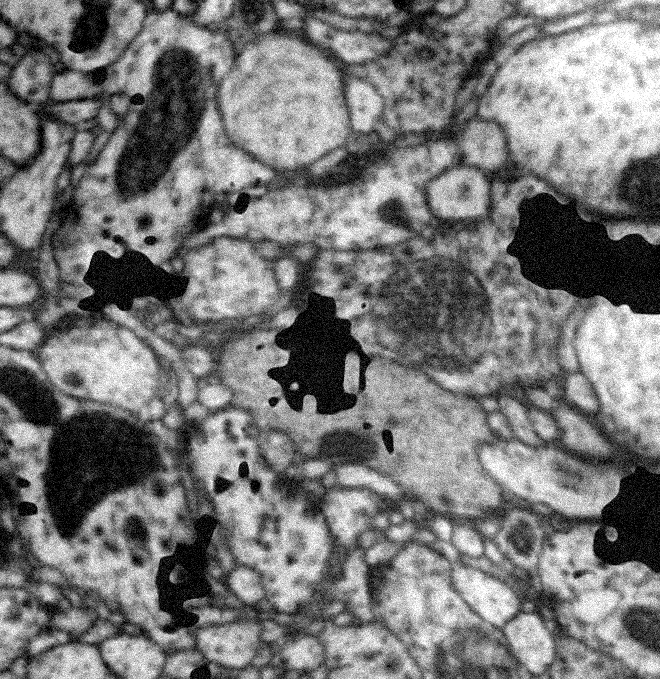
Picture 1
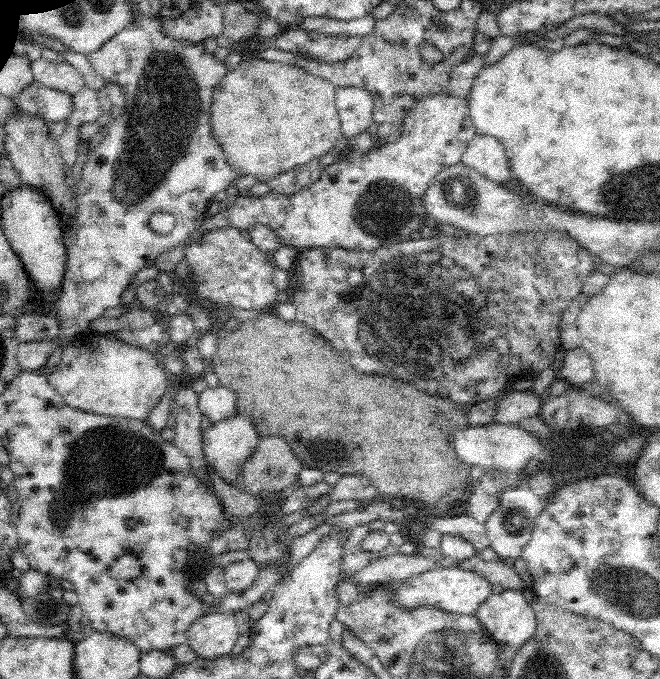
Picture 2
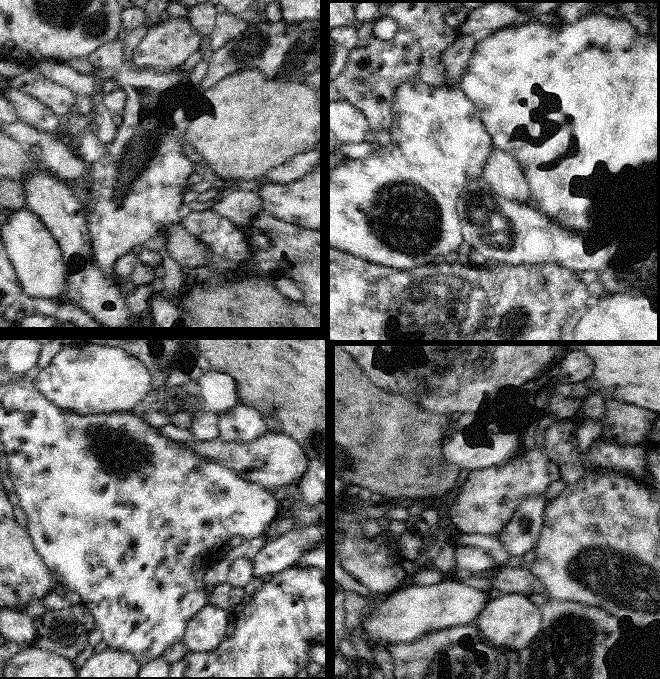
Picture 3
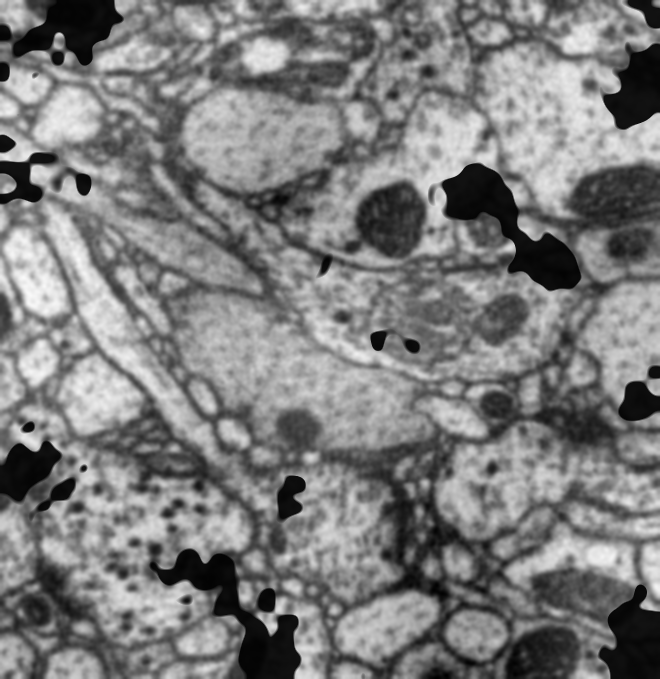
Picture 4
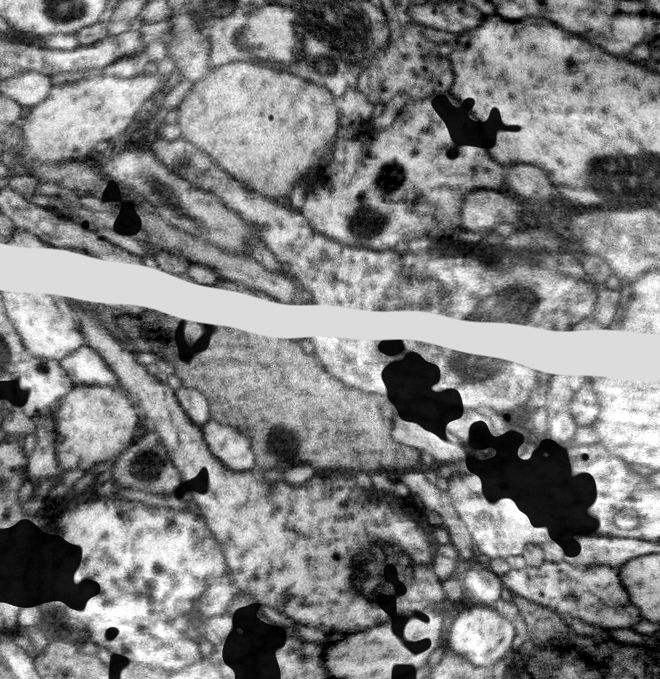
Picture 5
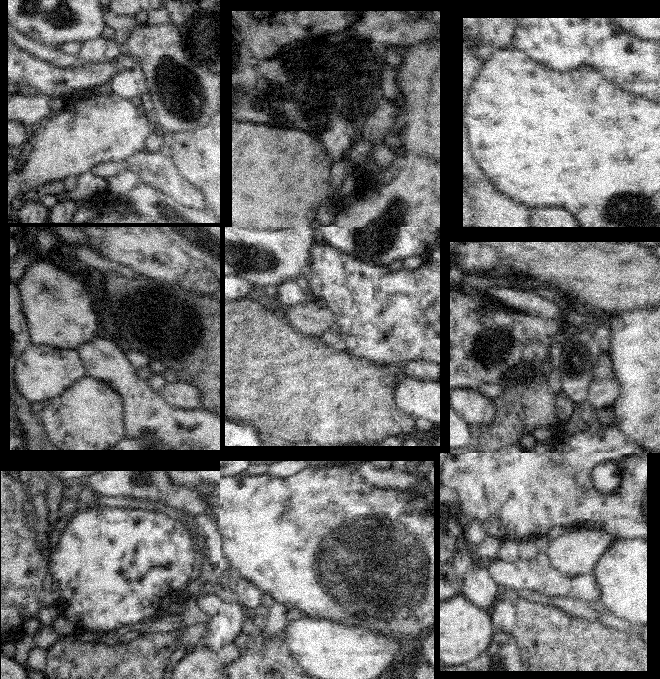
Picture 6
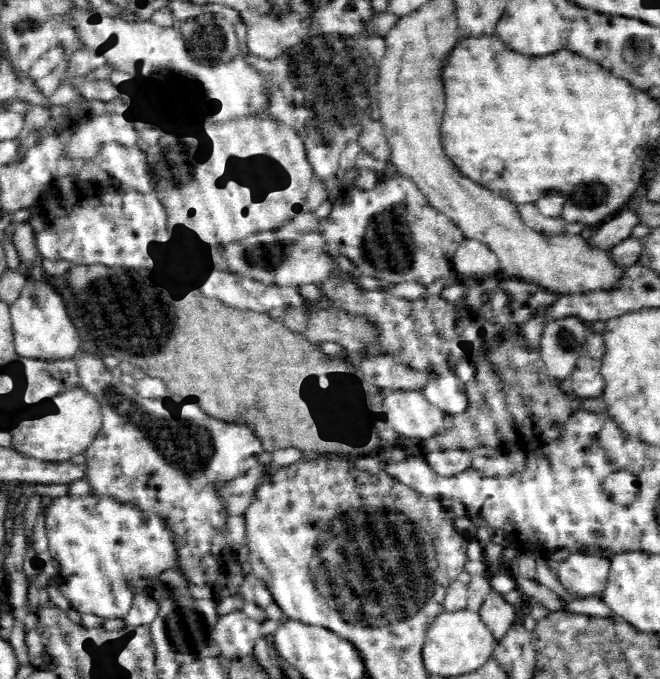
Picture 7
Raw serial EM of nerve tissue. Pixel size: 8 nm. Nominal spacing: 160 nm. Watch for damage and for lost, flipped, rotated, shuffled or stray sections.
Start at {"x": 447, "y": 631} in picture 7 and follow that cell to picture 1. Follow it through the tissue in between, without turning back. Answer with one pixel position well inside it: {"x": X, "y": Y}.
{"x": 530, "y": 641}

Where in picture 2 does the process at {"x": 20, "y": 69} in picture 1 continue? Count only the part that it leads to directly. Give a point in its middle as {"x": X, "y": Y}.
{"x": 15, "y": 74}

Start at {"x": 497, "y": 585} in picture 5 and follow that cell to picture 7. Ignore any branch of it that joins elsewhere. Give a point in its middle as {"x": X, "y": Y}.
{"x": 499, "y": 616}

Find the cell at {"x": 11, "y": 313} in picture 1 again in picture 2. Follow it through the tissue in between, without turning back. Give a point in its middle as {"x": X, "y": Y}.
{"x": 30, "y": 328}

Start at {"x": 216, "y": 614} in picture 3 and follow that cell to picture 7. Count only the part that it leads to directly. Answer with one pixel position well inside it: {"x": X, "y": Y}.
{"x": 199, "y": 677}

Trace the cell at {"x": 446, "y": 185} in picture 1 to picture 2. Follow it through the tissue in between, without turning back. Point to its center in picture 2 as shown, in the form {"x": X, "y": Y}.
{"x": 460, "y": 197}

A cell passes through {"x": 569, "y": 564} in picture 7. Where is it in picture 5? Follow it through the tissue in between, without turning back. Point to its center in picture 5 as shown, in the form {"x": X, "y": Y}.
{"x": 588, "y": 551}

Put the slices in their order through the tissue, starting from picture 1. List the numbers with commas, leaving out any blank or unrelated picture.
1, 2, 3, 4, 5, 6, 7

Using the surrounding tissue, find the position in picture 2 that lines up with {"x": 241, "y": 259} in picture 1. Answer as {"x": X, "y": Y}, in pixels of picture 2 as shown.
{"x": 244, "y": 249}

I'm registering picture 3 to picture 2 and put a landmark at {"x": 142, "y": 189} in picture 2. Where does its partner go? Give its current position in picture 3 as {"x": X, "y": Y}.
{"x": 134, "y": 184}

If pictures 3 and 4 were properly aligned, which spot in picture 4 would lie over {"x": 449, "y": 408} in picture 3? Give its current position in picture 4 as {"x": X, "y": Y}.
{"x": 439, "y": 378}

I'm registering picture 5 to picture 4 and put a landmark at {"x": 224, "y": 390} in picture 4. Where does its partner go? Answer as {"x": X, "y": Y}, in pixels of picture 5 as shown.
{"x": 228, "y": 404}

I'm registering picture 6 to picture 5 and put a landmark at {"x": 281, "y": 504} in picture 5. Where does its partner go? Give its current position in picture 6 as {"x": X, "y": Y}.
{"x": 270, "y": 495}

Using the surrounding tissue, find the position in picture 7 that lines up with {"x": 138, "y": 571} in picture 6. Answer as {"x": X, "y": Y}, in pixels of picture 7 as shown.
{"x": 136, "y": 553}

